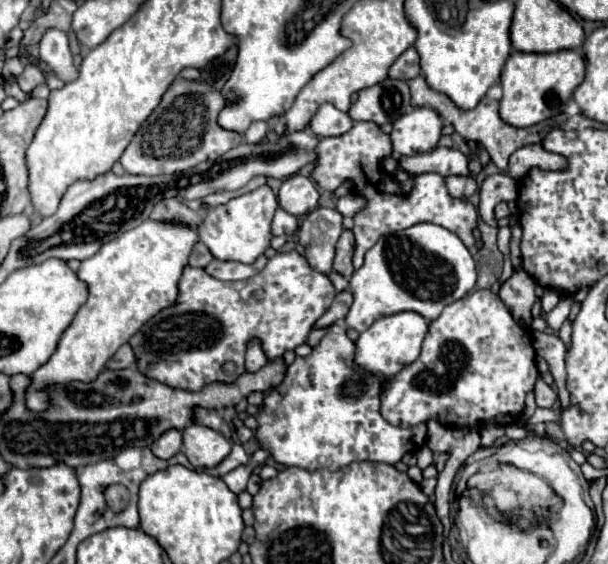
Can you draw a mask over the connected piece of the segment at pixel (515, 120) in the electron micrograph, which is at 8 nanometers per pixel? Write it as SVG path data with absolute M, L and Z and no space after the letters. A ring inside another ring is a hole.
M561 49L553 53L523 53L513 51L501 71L501 119L513 127L531 127L545 119L563 113L573 91L585 77L585 59L575 49Z

